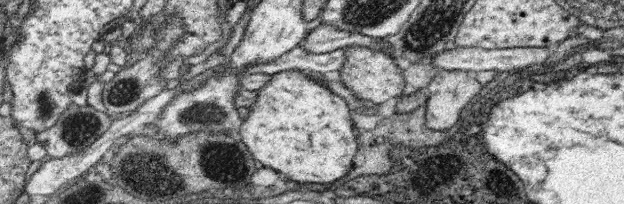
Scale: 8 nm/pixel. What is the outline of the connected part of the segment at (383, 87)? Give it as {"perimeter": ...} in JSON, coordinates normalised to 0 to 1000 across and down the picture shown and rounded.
{"perimeter":[[[564,225],[553,235],[553,309],[543,338],[546,363],[546,407],[569,471],[588,500],[591,515],[609,515],[628,485],[628,475],[641,475],[644,436],[649,426],[647,373],[644,343],[631,289],[611,260],[609,240],[587,235],[580,225]]]}

